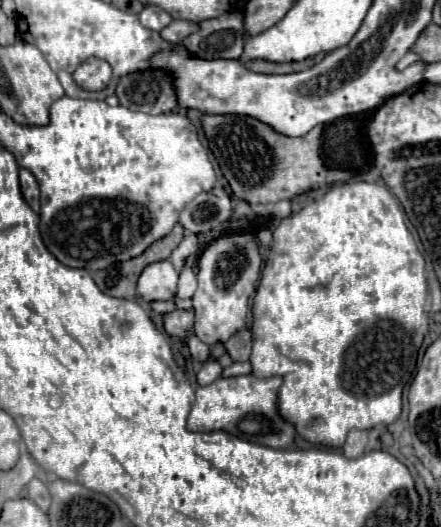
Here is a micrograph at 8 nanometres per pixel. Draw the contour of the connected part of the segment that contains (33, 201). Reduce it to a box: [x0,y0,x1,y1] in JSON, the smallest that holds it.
[19,169,39,211]

